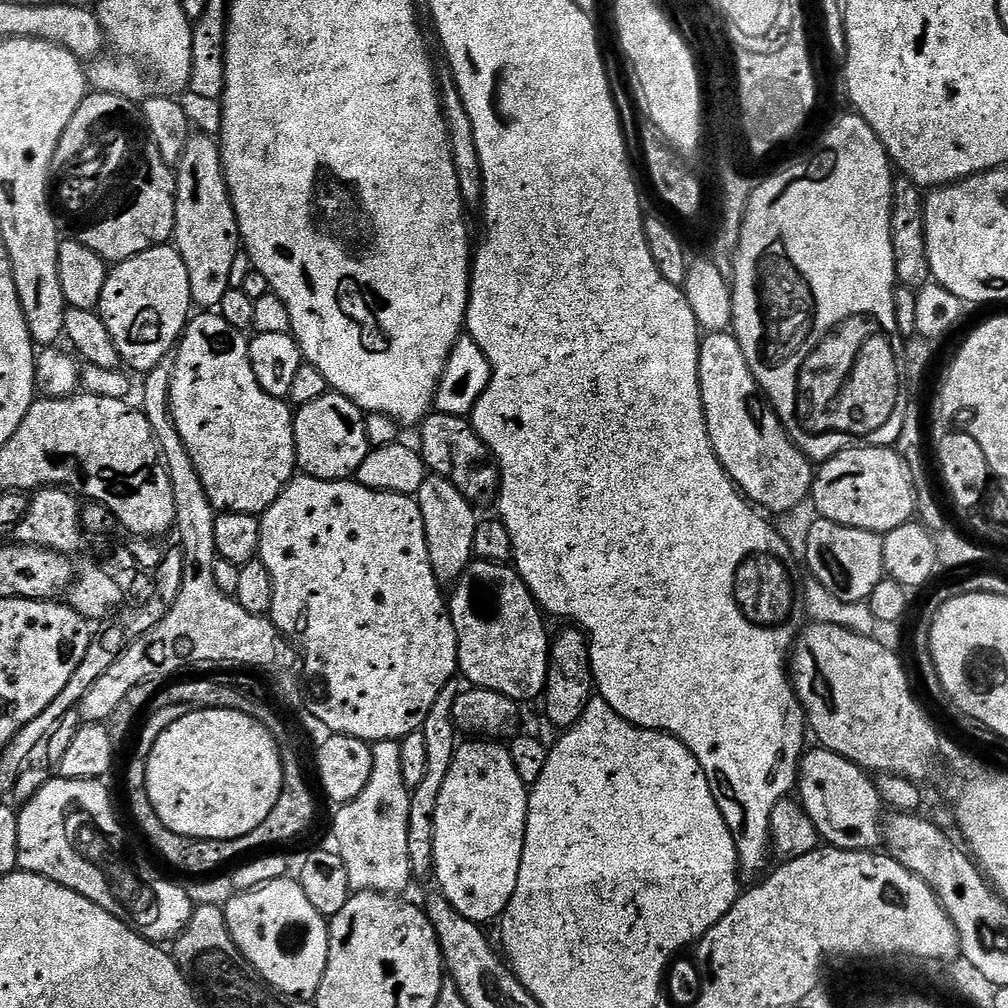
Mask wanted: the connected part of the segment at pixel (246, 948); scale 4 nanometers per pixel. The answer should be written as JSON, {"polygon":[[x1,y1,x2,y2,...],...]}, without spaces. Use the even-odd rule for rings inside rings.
{"polygon":[[299,879,275,880,249,892,236,892,223,910,237,950,252,963,259,979,285,996,307,1001,315,997,326,974,329,921,310,906]]}

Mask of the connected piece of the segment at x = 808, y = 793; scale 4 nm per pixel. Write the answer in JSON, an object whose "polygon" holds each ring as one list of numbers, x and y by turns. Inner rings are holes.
{"polygon":[[809,747,800,758,800,774,796,777,796,788,800,804,806,814,810,814,810,822,814,822,825,845,859,852,881,847,882,801,875,779,857,764,825,748]]}

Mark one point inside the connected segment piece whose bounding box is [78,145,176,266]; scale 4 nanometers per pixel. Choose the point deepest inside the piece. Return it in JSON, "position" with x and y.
{"position":[116,239]}

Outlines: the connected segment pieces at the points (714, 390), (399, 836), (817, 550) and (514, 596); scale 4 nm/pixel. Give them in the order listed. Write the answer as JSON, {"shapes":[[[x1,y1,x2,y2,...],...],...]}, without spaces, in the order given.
{"shapes":[[[731,331,709,332,701,339,698,354,698,382,714,454,726,470,726,474,736,483,737,488,757,509,768,514,792,512,803,500,805,503,812,490,813,461,809,460,804,455,804,451,788,437,788,432,777,418,776,411,760,391,758,382,742,354,742,348,738,346]],[[377,740,372,744,372,769,370,770,370,782,366,782,366,790,358,794,348,804,339,805,335,809,336,817,332,820,332,836,336,839,334,844,335,851,339,852,342,862,346,866,346,878,350,878,350,886,353,893,357,892,382,892,385,894,404,894,408,888,408,883,414,880,412,867,410,866,410,846,408,845,408,819,410,818,410,802,412,794,402,778,402,750,400,749,399,740]],[[823,518,813,519,809,526,808,533,804,536,804,560,808,563,811,579,816,580,826,590,830,590,836,598,843,602,862,603,867,602,870,594,874,594,874,586,886,579,884,563,882,562,882,546,884,545,883,535,870,530,858,530,854,526,842,526]],[[473,559,451,592,450,615,458,638,459,675,464,675,473,689,496,691,517,702,539,701,548,680,550,632,544,629,545,613,515,567]]]}

